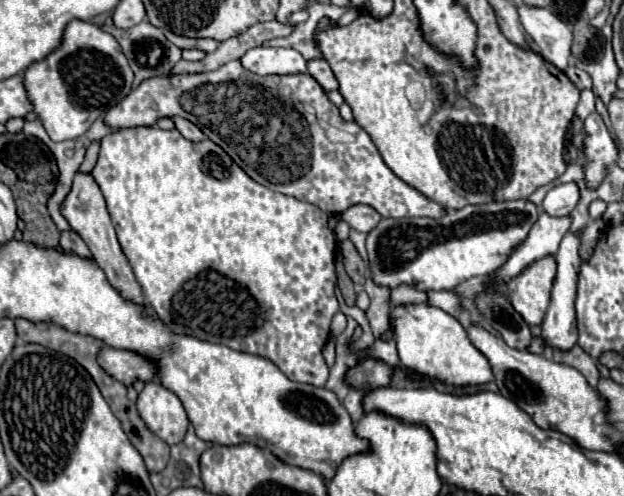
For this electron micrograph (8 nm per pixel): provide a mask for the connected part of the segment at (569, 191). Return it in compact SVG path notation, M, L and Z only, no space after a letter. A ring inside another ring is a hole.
M565 183L565 185L557 185L553 187L543 201L543 209L547 215L553 217L565 217L573 211L573 207L579 201L579 189L575 183Z

